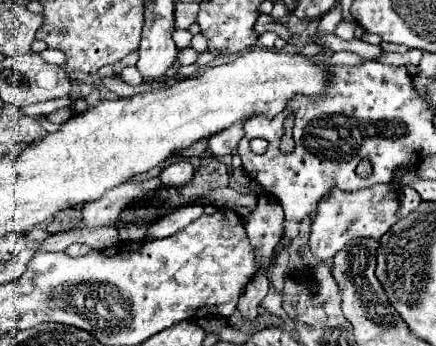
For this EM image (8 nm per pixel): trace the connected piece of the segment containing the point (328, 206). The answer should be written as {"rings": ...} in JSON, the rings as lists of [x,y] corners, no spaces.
{"rings":[[[377,183],[367,189],[359,191],[341,191],[341,189],[331,189],[317,207],[317,215],[311,225],[311,235],[309,235],[309,249],[315,257],[321,261],[327,261],[335,257],[347,241],[359,239],[359,237],[373,237],[379,239],[383,237],[391,225],[397,223],[397,211],[399,211],[399,193],[393,189],[393,185],[387,183]]]}

